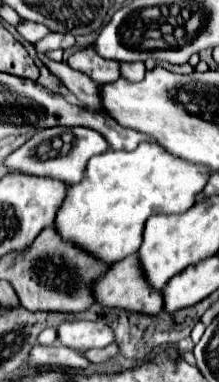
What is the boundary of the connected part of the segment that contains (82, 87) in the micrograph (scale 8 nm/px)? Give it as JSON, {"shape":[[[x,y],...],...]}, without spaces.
{"shape":[[[40,55],[40,59],[42,59],[42,63],[62,81],[62,85],[68,87],[84,105],[100,111],[100,109],[96,107],[96,99],[94,99],[94,95],[96,95],[96,83],[94,83],[88,75],[84,75],[84,73],[80,73],[80,71],[74,71],[74,69],[68,67],[66,63],[56,63],[56,61],[48,59],[46,55]]]}

